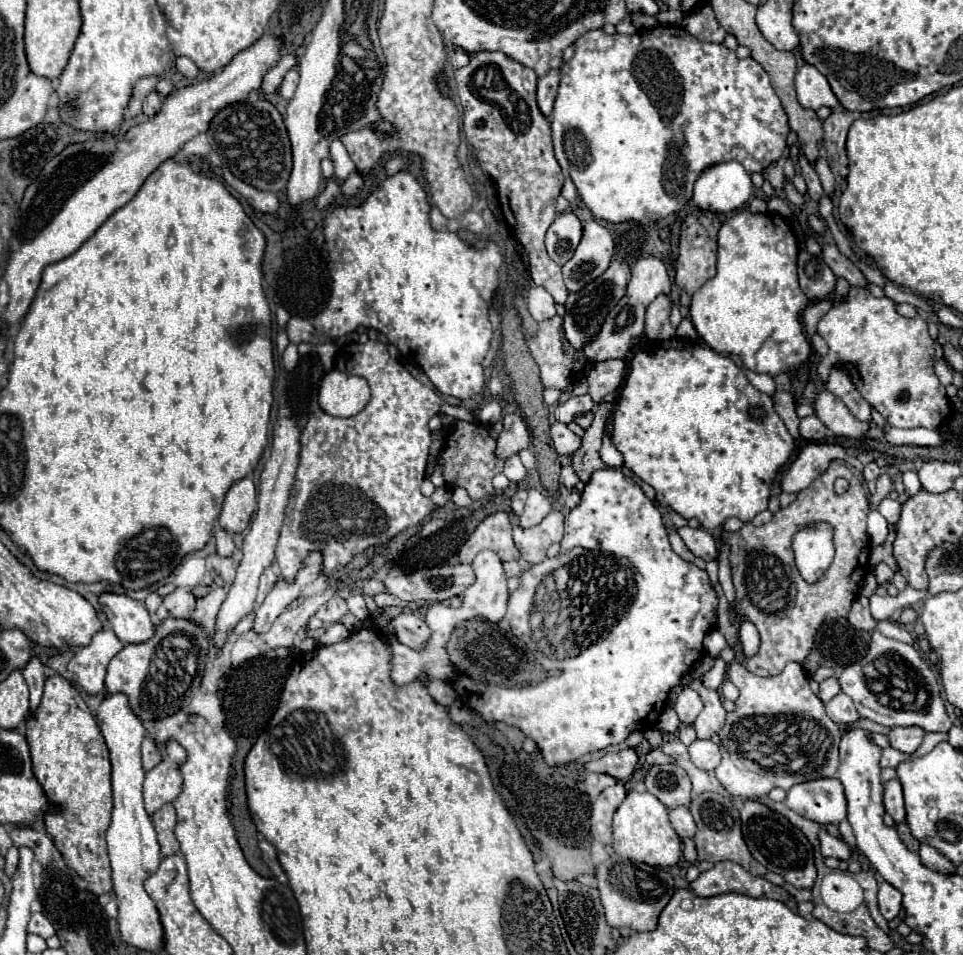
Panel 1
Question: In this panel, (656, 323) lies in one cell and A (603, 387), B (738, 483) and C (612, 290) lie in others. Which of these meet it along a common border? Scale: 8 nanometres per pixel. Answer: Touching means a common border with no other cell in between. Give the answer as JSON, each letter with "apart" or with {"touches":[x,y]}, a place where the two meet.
{"A":"apart","B":{"touches":[666,340]},"C":"apart"}

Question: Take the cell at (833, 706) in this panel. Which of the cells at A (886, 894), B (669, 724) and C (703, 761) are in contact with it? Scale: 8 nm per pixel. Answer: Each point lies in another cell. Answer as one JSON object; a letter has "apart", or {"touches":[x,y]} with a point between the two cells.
{"A":"apart","B":"apart","C":"apart"}

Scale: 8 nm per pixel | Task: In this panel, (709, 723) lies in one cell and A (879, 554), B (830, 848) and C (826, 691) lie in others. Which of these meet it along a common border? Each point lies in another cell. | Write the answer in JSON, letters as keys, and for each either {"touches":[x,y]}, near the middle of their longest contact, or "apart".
{"A":"apart","B":"apart","C":"apart"}

